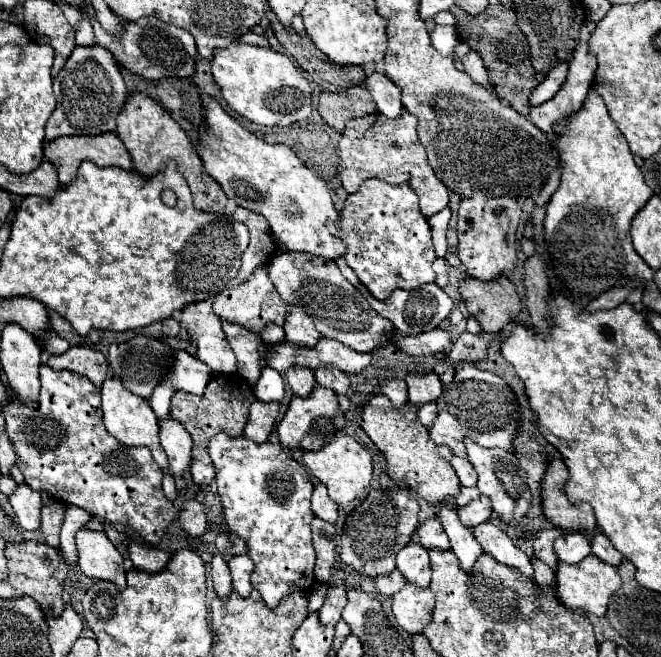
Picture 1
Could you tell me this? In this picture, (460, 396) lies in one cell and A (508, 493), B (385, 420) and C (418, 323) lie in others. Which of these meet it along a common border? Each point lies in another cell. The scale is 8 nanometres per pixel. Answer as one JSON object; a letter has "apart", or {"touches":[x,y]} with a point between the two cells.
{"A":{"touches":[481,445]},"B":{"touches":[439,444]},"C":"apart"}

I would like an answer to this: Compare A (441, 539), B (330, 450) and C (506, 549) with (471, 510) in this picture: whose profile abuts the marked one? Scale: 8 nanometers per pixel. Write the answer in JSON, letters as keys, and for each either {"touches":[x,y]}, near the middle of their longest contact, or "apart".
{"A":"apart","B":"apart","C":{"touches":[479,523]}}

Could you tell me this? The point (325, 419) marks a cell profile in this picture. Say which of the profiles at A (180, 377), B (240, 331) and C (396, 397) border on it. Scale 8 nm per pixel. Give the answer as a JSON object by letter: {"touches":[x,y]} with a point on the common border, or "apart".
{"A":"apart","B":"apart","C":"apart"}

